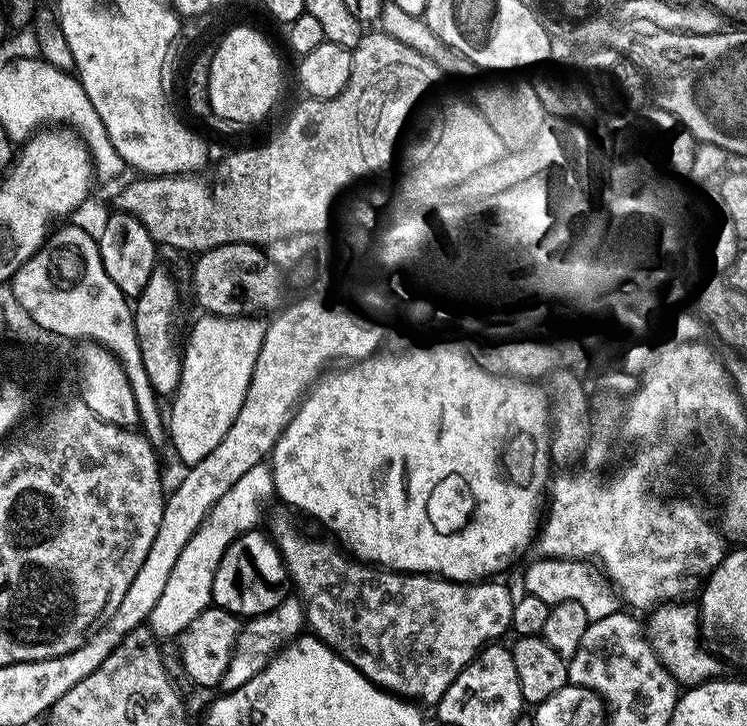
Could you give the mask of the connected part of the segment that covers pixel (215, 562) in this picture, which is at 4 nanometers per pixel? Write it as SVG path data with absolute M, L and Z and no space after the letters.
M267 463L253 466L246 470L218 502L206 514L202 526L194 530L194 538L186 542L182 554L178 554L178 562L174 562L174 571L170 573L170 578L166 586L162 589L162 595L159 596L154 610L150 610L150 618L147 627L152 629L161 641L171 641L173 638L179 638L212 604L212 591L214 590L214 574L218 574L218 566L222 562L222 554L235 542L243 532L251 532L257 527L260 520L260 511L264 508L264 503L268 499L273 499L276 487L272 481L272 470Z

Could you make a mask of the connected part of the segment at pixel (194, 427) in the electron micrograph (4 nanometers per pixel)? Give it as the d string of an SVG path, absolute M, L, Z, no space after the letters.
M200 314L193 322L188 341L182 344L180 381L170 400L172 412L170 408L166 416L170 448L176 451L177 458L184 466L202 462L202 458L206 458L206 454L210 454L210 450L214 450L214 446L226 438L226 430L230 430L234 418L238 418L238 410L242 410L242 402L246 402L246 390L250 390L250 378L258 362L258 350L262 350L265 327L265 321L256 316Z

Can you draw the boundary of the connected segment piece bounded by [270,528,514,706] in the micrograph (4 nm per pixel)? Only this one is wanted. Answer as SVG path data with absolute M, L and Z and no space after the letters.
M296 528L271 529L270 535L280 551L291 587L304 605L307 627L369 682L394 696L421 705L439 704L450 682L458 678L460 671L482 649L504 638L500 636L509 635L514 596L508 593L506 585L496 584L500 582L458 584L431 574L385 570L345 554L335 543L311 540Z

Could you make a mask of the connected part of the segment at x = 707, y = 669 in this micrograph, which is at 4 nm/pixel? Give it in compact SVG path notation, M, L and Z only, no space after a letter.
M673 602L662 604L651 609L649 620L646 620L646 635L649 641L656 647L656 652L660 660L670 670L670 674L675 678L677 684L681 686L691 686L693 684L704 684L707 680L715 680L721 675L720 660L716 656L708 653L708 648L704 645L704 640L700 637L702 633L702 621L700 613L695 603L692 602Z

